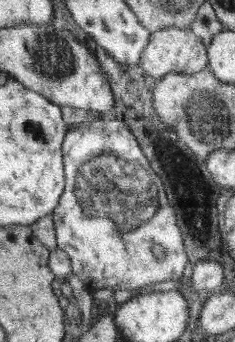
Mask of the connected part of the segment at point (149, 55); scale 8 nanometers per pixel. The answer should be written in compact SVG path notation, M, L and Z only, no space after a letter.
M172 26L172 28L162 29L151 35L148 48L142 56L141 65L143 69L146 69L145 72L154 79L165 78L174 72L192 75L208 69L207 47L203 39L194 33L192 28L178 29L176 26Z

